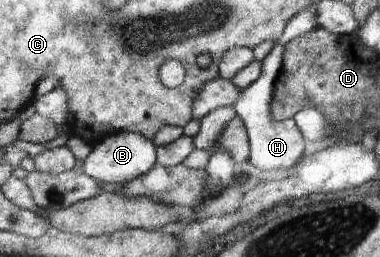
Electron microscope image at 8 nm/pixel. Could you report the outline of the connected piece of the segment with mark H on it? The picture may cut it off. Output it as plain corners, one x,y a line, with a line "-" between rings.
275,41
265,58
260,60
260,75
237,95
237,100
232,102
231,106
246,130
249,145
248,166
263,172
277,168
291,168
295,162
298,162
303,152
304,138
293,119
273,120
268,107
272,84
279,74
283,51
284,46
279,41

